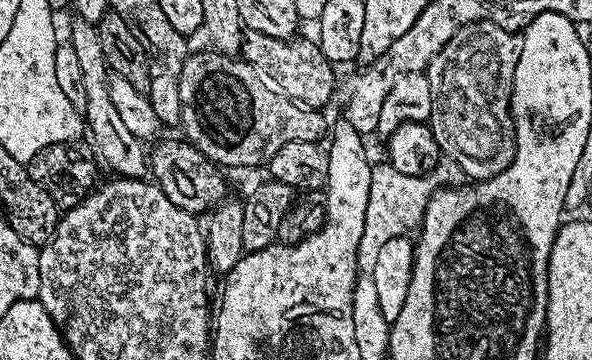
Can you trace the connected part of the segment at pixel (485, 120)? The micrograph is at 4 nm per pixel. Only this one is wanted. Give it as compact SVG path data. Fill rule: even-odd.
M469 22L428 65L426 73L432 89L430 125L444 126L446 134L446 142L440 145L440 153L447 157L449 154L469 174L469 179L483 180L500 174L507 170L516 155L518 138L509 118L508 101L514 80L514 68L518 68L521 45L522 38L519 33L502 28L493 22Z

